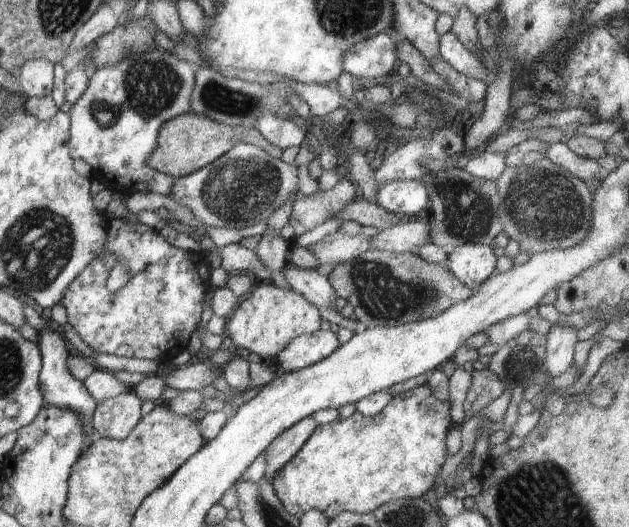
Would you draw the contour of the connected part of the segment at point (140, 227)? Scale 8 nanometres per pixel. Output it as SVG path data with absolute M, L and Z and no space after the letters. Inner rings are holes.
M118 218L110 219L104 246L118 248L116 258L126 258L126 262L131 262L131 278L124 286L120 286L120 290L108 290L108 287L102 286L102 262L114 262L114 258L93 258L92 262L70 282L68 290L64 290L64 298L60 300L60 304L66 310L67 322L96 352L171 362L178 353L188 348L190 337L200 324L204 298L210 286L210 260L203 252L190 252L172 246L159 231L142 223L133 224Z

